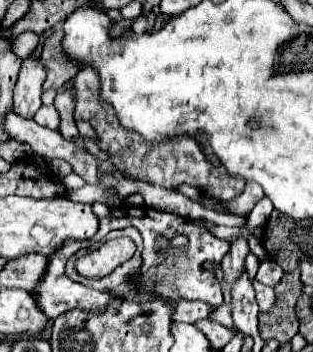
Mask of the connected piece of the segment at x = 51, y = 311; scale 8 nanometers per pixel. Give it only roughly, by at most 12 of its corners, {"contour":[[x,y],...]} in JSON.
{"contour":[[67,241],[53,257],[35,299],[49,319],[81,309],[101,313],[117,295],[65,275],[65,263],[92,244]]}

